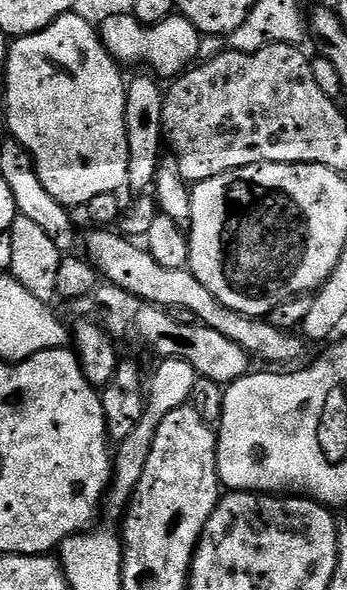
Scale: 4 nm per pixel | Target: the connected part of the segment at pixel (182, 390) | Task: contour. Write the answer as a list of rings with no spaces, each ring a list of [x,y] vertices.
[[[161,358],[156,364],[156,371],[153,372],[152,378],[150,374],[146,382],[146,401],[142,420],[138,420],[138,428],[134,428],[130,436],[123,438],[114,450],[114,494],[116,490],[117,496],[124,498],[123,500],[131,499],[132,493],[136,491],[138,480],[150,456],[150,448],[154,444],[154,436],[158,432],[158,424],[162,424],[162,420],[166,420],[170,412],[193,401],[192,393],[195,392],[198,382],[196,370],[186,360]]]

